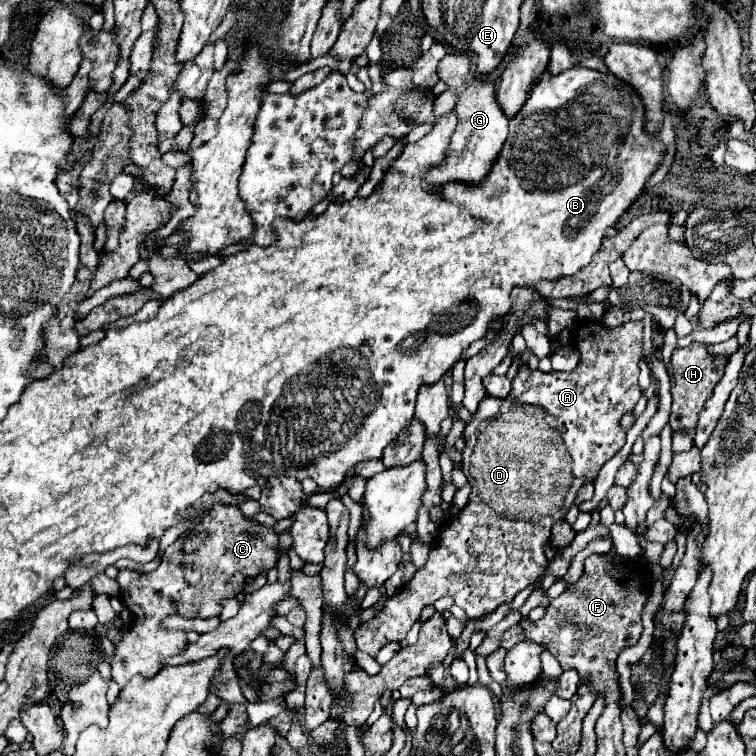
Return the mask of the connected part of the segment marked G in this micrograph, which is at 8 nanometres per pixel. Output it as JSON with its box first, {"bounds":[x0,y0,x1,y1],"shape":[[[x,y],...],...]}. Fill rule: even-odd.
{"bounds":[425,54,509,186],"shape":[[[447,54],[437,66],[437,76],[439,76],[439,80],[443,80],[447,84],[449,90],[457,92],[457,102],[453,106],[453,110],[457,114],[457,128],[449,140],[447,156],[441,160],[439,166],[431,168],[425,174],[425,182],[429,186],[433,186],[433,184],[445,186],[449,182],[477,186],[491,172],[493,160],[497,160],[497,156],[507,140],[507,134],[509,134],[507,118],[501,112],[501,106],[497,104],[495,86],[489,82],[481,82],[473,76],[469,56]]]}

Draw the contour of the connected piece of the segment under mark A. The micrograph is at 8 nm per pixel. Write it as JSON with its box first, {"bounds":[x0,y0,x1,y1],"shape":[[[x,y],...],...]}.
{"bounds":[509,322,641,512],"shape":[[[579,322],[577,324],[577,340],[575,346],[581,354],[581,362],[573,372],[541,372],[541,370],[529,370],[523,366],[519,374],[513,378],[511,394],[509,394],[509,404],[523,404],[523,406],[535,406],[545,412],[545,420],[549,424],[549,418],[557,420],[561,424],[561,438],[565,440],[565,450],[571,456],[571,474],[573,474],[573,484],[569,486],[569,492],[565,494],[565,502],[557,504],[553,512],[567,512],[569,504],[573,504],[577,490],[585,482],[593,482],[601,466],[613,458],[625,444],[625,430],[619,428],[619,418],[633,410],[637,400],[641,398],[641,388],[637,382],[639,368],[637,360],[641,358],[641,322],[627,322],[615,330],[609,330],[601,326],[599,322]]]}

